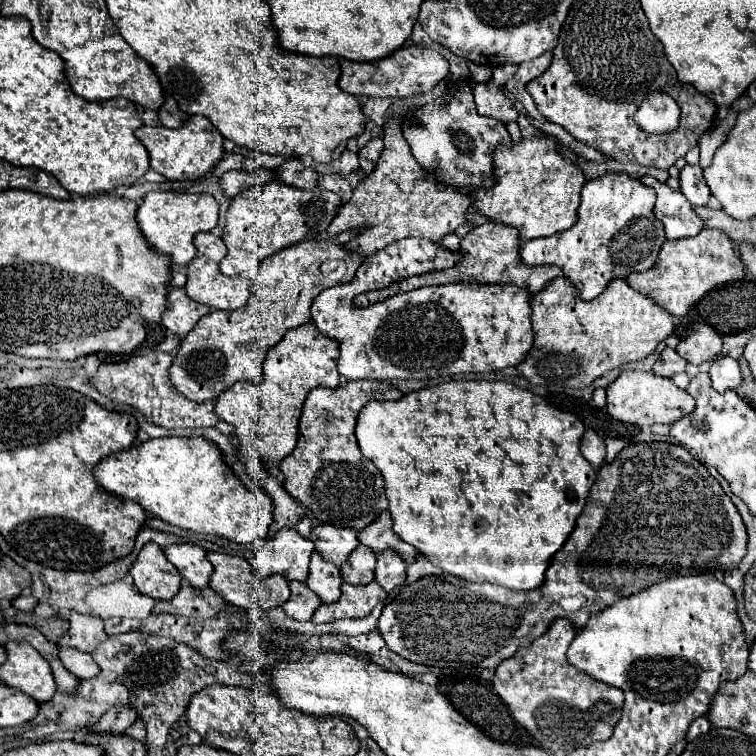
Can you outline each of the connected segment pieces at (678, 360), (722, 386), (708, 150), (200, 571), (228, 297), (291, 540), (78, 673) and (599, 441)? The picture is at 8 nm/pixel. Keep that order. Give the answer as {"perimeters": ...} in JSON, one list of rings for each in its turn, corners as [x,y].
{"perimeters":[[[[665,347],[659,361],[653,365],[653,373],[661,375],[661,377],[673,377],[675,373],[685,371],[685,365],[687,365],[687,361],[675,349]]],[[[717,357],[717,359],[711,363],[709,375],[711,375],[713,387],[715,387],[719,393],[725,393],[725,391],[729,391],[729,389],[735,389],[735,387],[739,387],[739,383],[741,383],[739,365],[737,365],[737,361],[731,359],[731,357]]],[[[729,111],[727,115],[727,119],[725,121],[721,121],[713,131],[707,131],[705,135],[701,135],[699,137],[699,149],[701,149],[701,159],[699,159],[699,165],[705,169],[709,163],[711,163],[711,159],[713,159],[713,153],[715,153],[715,149],[723,143],[723,135],[735,125],[737,119],[737,111]]],[[[169,545],[165,549],[167,559],[177,567],[183,579],[189,581],[195,589],[205,589],[209,585],[209,577],[213,573],[211,563],[205,557],[205,551],[199,545]]],[[[199,233],[195,235],[195,249],[197,255],[187,267],[187,285],[185,291],[193,301],[199,301],[203,305],[209,305],[211,311],[231,310],[243,307],[249,301],[249,281],[245,277],[225,277],[219,271],[219,261],[225,257],[225,243],[221,237],[215,237],[213,233]]],[[[279,529],[257,553],[257,557],[250,561],[253,573],[257,577],[269,577],[273,573],[283,575],[287,581],[305,581],[309,575],[309,557],[313,553],[313,541],[303,539],[295,529]]],[[[59,647],[59,661],[67,671],[73,671],[77,679],[91,679],[99,673],[99,667],[95,667],[95,661],[91,659],[91,655],[77,649]]],[[[586,429],[581,439],[581,453],[593,465],[601,467],[605,461],[605,442],[603,437],[593,429]]]]}

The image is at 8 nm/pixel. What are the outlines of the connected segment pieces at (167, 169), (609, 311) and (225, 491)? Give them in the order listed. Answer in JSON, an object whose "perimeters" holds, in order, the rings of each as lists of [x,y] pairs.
{"perimeters":[[[[201,115],[189,117],[187,123],[179,129],[167,129],[163,125],[159,125],[159,127],[143,125],[135,131],[135,135],[149,151],[151,169],[161,173],[169,181],[197,181],[207,171],[211,171],[223,155],[221,133],[211,125],[209,119],[205,119]]],[[[555,277],[543,291],[533,295],[529,303],[535,339],[531,353],[517,365],[517,371],[533,385],[583,389],[615,369],[615,365],[651,355],[655,347],[673,333],[673,317],[639,291],[633,291],[625,279],[611,281],[599,297],[583,301],[565,277]]],[[[159,437],[149,439],[145,443],[133,445],[121,453],[113,453],[99,461],[93,469],[95,481],[111,495],[117,495],[121,499],[131,499],[145,507],[147,513],[153,517],[159,517],[161,521],[195,531],[205,535],[219,535],[229,541],[237,543],[253,543],[257,539],[267,537],[267,529],[273,521],[273,507],[271,499],[263,493],[263,501],[259,501],[251,491],[247,491],[241,481],[233,475],[233,471],[223,463],[221,451],[215,447],[213,441],[207,441],[203,437]]]]}

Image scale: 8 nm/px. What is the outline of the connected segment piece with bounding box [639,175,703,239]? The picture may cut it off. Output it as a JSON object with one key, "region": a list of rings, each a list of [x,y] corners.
{"region":[[[649,175],[641,177],[639,181],[657,193],[657,203],[653,207],[653,213],[663,223],[667,239],[693,237],[701,231],[703,221],[693,213],[693,207],[691,203],[687,203],[687,199],[683,199],[683,193],[665,187],[663,183],[659,183]]]}

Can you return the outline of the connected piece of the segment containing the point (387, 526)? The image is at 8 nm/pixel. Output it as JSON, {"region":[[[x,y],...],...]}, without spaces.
{"region":[[[383,511],[379,515],[379,519],[375,519],[375,523],[367,525],[357,535],[359,535],[359,541],[363,545],[367,545],[369,549],[373,549],[375,553],[381,553],[385,549],[393,549],[403,557],[405,563],[413,563],[417,557],[417,549],[411,547],[409,543],[401,541],[391,527],[393,527],[393,521],[391,521],[389,511]]]}

